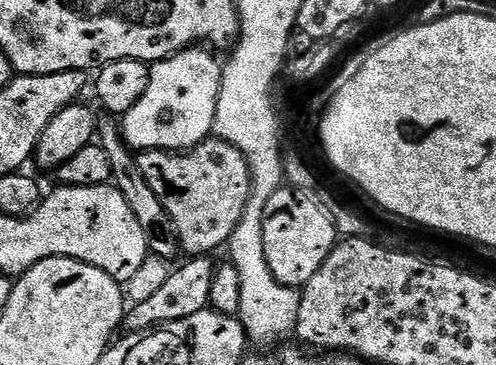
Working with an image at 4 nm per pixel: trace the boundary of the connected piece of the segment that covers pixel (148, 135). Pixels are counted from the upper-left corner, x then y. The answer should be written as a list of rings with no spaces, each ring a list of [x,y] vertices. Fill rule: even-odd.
[[[194,44],[188,50],[180,50],[178,54],[172,54],[162,62],[155,62],[149,66],[147,92],[143,92],[139,104],[135,104],[135,108],[125,113],[120,123],[121,132],[125,135],[125,142],[129,147],[137,152],[142,150],[184,152],[193,149],[213,134],[223,69],[222,63],[220,61],[217,63],[213,57],[215,54],[212,49]]]

